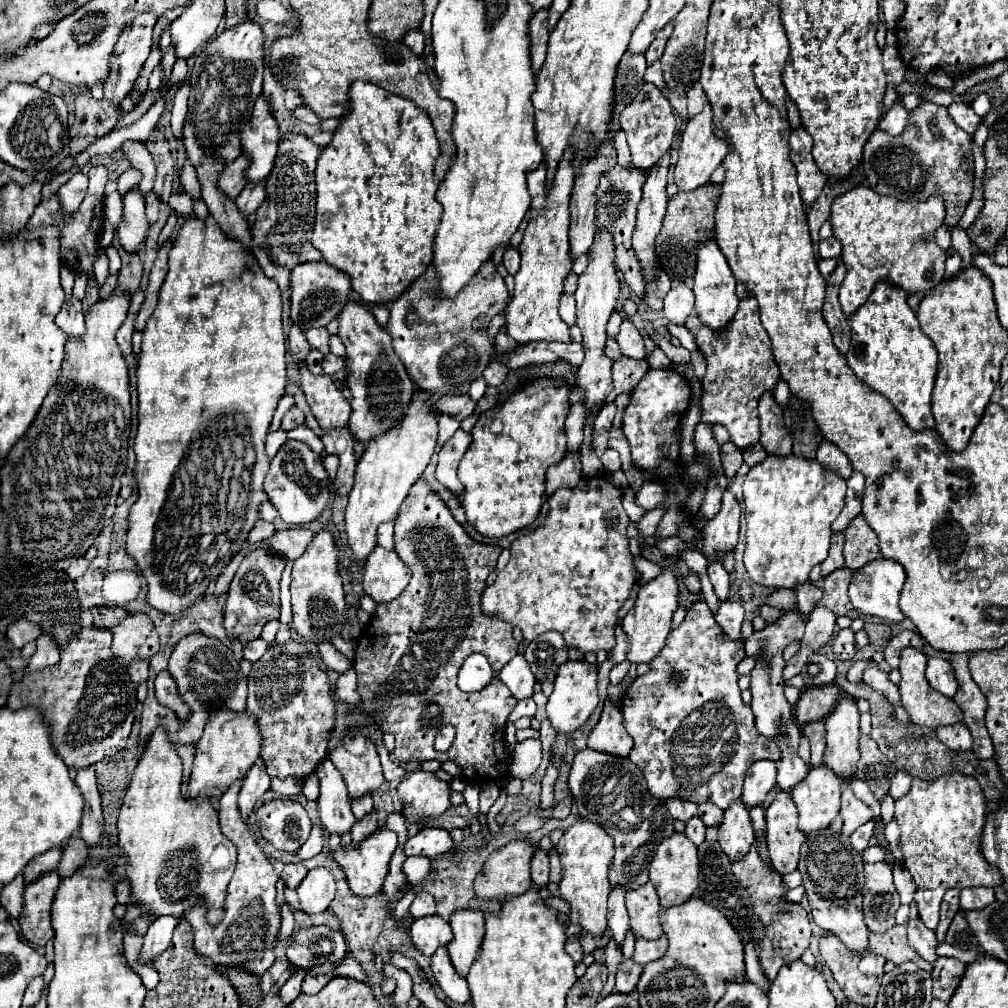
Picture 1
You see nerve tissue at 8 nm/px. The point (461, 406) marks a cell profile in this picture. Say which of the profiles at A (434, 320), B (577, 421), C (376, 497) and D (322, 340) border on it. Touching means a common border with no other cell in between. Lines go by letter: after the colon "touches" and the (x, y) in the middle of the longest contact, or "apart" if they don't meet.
A: touches (450, 394)
B: apart
C: touches (432, 408)
D: apart

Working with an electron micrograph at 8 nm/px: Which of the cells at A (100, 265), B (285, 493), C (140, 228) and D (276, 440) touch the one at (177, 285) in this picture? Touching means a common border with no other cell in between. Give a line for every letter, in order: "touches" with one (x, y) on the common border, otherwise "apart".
A: apart
B: touches (263, 480)
C: apart
D: touches (264, 445)

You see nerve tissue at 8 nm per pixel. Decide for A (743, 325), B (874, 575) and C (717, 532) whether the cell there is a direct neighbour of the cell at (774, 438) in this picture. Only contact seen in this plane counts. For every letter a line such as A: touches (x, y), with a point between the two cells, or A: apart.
A: touches (757, 412)
B: apart
C: apart

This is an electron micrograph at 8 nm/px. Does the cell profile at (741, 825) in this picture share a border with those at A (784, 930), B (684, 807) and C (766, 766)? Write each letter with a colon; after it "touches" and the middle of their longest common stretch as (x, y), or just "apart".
A: touches (746, 852)
B: apart
C: touches (744, 804)

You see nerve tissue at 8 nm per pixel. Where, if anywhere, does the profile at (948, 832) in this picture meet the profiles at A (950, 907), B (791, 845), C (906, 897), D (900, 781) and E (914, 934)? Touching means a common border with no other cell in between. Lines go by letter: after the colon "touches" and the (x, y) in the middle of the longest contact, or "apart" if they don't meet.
A: touches (940, 904)
B: apart
C: touches (912, 877)
D: touches (907, 791)
E: touches (924, 924)

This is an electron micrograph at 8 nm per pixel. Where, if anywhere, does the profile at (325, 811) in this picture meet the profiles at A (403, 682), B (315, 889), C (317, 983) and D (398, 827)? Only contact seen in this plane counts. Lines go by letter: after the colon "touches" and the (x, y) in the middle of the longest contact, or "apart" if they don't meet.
A: apart
B: apart
C: apart
D: apart

